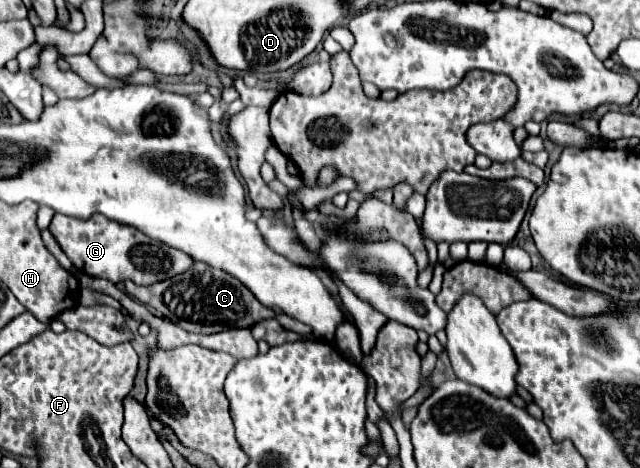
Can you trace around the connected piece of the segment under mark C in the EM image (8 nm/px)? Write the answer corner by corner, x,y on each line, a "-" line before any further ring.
193,263
193,267
181,273
177,281
165,279
149,287
125,281
125,291
131,297
139,299
141,303
157,309
159,313
163,313
163,317
171,319
189,333
219,333
227,329
249,329
255,323
263,319
273,319
277,315
273,309
263,307
255,299
255,295
251,295
251,291
243,287
243,283
239,283
235,277
205,263

